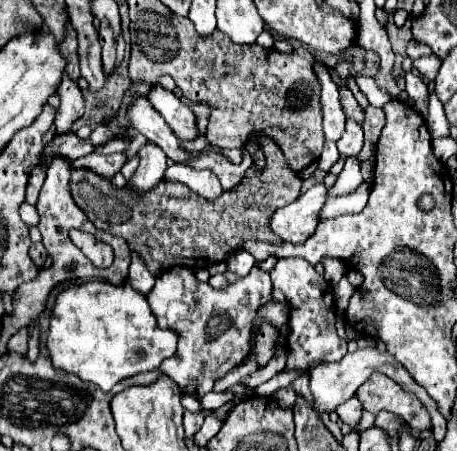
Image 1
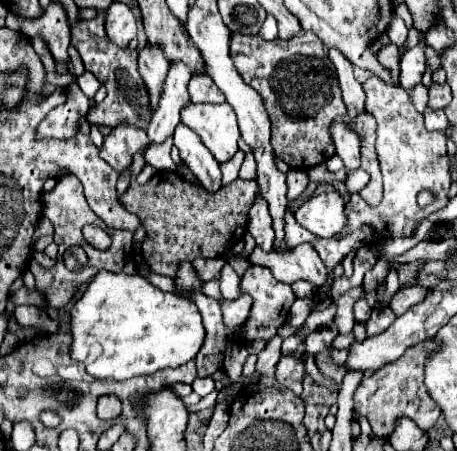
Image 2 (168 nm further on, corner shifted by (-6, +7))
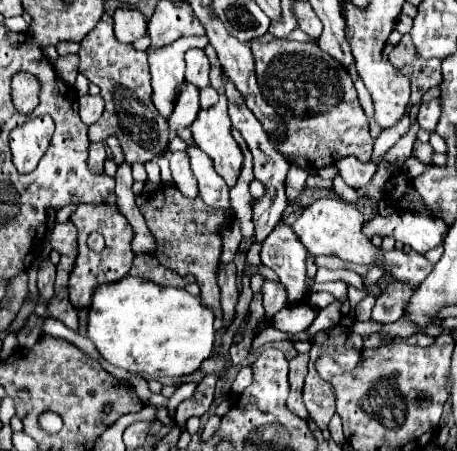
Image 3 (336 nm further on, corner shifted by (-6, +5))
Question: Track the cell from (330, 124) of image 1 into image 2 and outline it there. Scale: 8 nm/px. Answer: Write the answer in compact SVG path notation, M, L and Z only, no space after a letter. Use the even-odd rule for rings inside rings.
M342 119L332 123L332 139L336 145L336 155L344 161L348 171L356 171L360 167L360 137Z

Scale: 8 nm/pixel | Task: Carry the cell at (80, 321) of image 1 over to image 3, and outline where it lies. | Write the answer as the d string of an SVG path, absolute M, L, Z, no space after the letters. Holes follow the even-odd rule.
M124 277L116 283L102 283L94 289L92 305L88 309L88 339L96 345L100 357L110 365L130 373L182 377L200 369L200 363L212 355L214 343L214 315L200 303L200 297L174 287L160 287L142 277Z

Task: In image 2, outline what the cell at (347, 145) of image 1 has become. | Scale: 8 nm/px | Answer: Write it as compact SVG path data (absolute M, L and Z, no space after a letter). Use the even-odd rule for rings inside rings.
M328 49L328 55L330 55L330 61L336 65L340 87L342 87L342 97L348 107L348 115L354 119L360 113L364 113L364 89L354 79L352 63L338 49Z

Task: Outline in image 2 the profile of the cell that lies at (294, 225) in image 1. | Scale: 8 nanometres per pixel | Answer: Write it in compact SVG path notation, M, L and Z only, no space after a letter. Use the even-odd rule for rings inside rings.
M322 193L310 197L294 215L296 221L322 239L338 237L346 225L346 201L340 193Z

